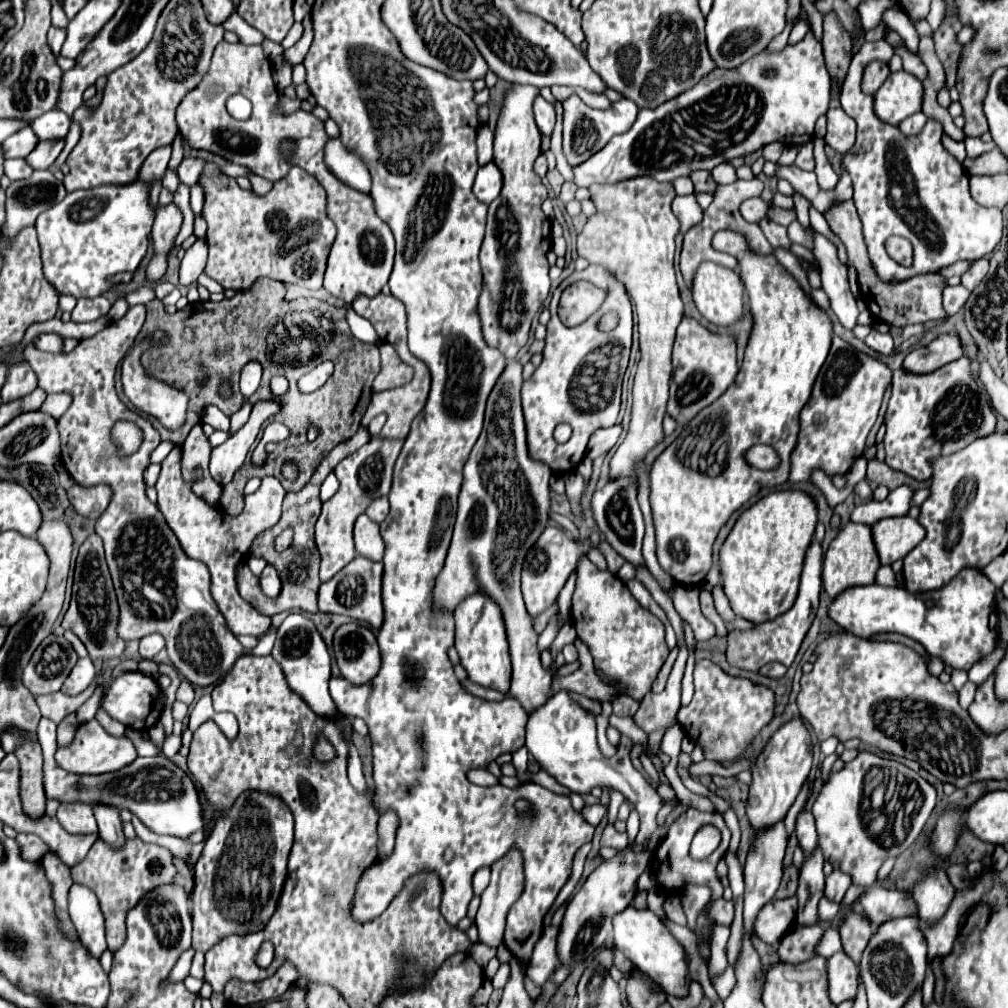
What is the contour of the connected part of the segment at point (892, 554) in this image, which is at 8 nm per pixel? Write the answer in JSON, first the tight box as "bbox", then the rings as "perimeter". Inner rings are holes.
{"bbox":[871,516,925,566],"perimeter":[[[909,516],[883,518],[871,526],[875,548],[881,564],[891,566],[895,560],[905,558],[923,538],[925,530]]]}

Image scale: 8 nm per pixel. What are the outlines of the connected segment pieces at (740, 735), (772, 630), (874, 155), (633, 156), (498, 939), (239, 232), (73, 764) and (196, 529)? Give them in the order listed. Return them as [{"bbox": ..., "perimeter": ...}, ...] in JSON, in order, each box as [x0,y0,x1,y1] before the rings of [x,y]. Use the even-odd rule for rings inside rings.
[{"bbox":[679,660,773,760],"perimeter":[[[699,660],[695,664],[695,694],[689,706],[679,710],[679,724],[687,736],[701,744],[707,760],[737,760],[745,746],[757,736],[757,732],[773,718],[773,692],[767,686],[757,686],[745,678],[733,678],[725,674],[717,664]]]},{"bbox":[727,540,823,672],"perimeter":[[[813,540],[803,562],[803,574],[801,574],[801,584],[799,584],[799,594],[791,610],[787,614],[781,614],[779,618],[763,624],[755,624],[749,630],[731,630],[727,636],[727,660],[731,666],[745,668],[757,672],[761,666],[767,662],[781,662],[783,666],[791,666],[805,634],[811,628],[811,622],[817,614],[819,608],[819,594],[821,594],[821,566],[823,566],[823,548],[821,542]]]},{"bbox":[841,40,1003,280],"perimeter":[[[877,40],[877,42],[865,42],[861,50],[853,56],[851,66],[847,70],[843,90],[841,90],[841,106],[843,110],[855,118],[857,122],[857,142],[853,148],[843,156],[843,166],[847,174],[853,180],[853,202],[857,206],[859,218],[863,222],[863,236],[869,248],[869,258],[873,262],[873,268],[883,280],[905,280],[917,274],[937,274],[941,268],[951,266],[957,260],[977,260],[995,250],[1003,236],[1003,218],[1001,210],[997,208],[985,208],[979,206],[971,194],[969,194],[969,176],[963,172],[961,162],[949,154],[941,142],[943,136],[943,124],[929,118],[921,134],[917,136],[905,136],[901,134],[899,128],[883,124],[875,112],[873,112],[873,96],[867,96],[861,92],[861,78],[863,78],[863,68],[871,60],[891,60],[893,48],[889,46],[887,40]],[[889,236],[903,236],[911,240],[913,244],[913,266],[901,266],[889,254],[885,252],[885,240]]]},{"bbox":[573,30,831,188],"perimeter":[[[810,30],[799,44],[785,46],[781,54],[765,56],[765,52],[761,52],[735,70],[715,70],[705,76],[693,90],[687,90],[685,94],[661,104],[659,108],[639,110],[637,122],[629,132],[611,138],[603,150],[573,168],[575,184],[587,188],[591,184],[613,184],[637,176],[651,176],[657,182],[673,182],[681,176],[689,176],[695,170],[711,172],[721,162],[731,162],[733,158],[753,154],[771,142],[799,146],[813,138],[817,118],[823,116],[829,108],[829,92],[831,84],[821,54],[821,44]],[[701,144],[713,148],[713,154],[701,156]]]},{"bbox":[475,850,523,946],"perimeter":[[[511,850],[505,858],[501,858],[499,862],[493,864],[491,868],[491,884],[485,888],[485,892],[481,894],[481,906],[475,918],[477,930],[479,930],[479,940],[487,946],[501,946],[503,944],[503,932],[505,932],[505,916],[509,912],[509,908],[513,906],[513,902],[519,898],[519,894],[523,892],[523,858],[517,850]]]},{"bbox":[201,162,337,292],"perimeter":[[[209,162],[201,184],[205,186],[203,218],[209,226],[205,238],[209,244],[205,274],[235,292],[251,288],[259,276],[309,290],[321,288],[337,230],[325,214],[325,190],[311,174],[295,166],[283,180],[275,182],[265,196],[259,196],[253,190],[241,190],[235,178],[219,174],[217,164]]]},{"bbox":[55,720,137,774],"perimeter":[[[97,720],[85,722],[77,726],[77,738],[71,746],[61,748],[55,756],[59,768],[65,768],[73,774],[105,774],[113,770],[121,770],[129,762],[137,758],[137,750],[129,738],[115,738],[103,730],[103,726]]]},{"bbox":[155,446,285,636],"perimeter":[[[175,446],[169,456],[161,462],[161,474],[155,484],[157,494],[159,494],[159,510],[163,512],[169,528],[175,532],[183,552],[193,558],[203,562],[209,568],[211,574],[211,592],[215,592],[215,602],[219,612],[223,614],[227,628],[233,634],[249,634],[249,636],[259,636],[267,632],[271,626],[271,618],[259,614],[253,606],[249,606],[237,590],[237,580],[235,580],[235,568],[239,562],[245,560],[247,550],[253,542],[253,538],[259,532],[265,532],[277,524],[281,518],[281,502],[285,496],[285,490],[277,478],[263,478],[261,488],[245,498],[245,510],[239,516],[229,516],[221,508],[209,506],[205,500],[195,496],[189,488],[187,482],[181,478],[181,448]]]}]

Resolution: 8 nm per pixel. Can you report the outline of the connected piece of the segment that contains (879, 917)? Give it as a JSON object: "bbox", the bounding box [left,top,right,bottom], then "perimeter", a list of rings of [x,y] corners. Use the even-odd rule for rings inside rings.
{"bbox":[859,884,917,924],"perimeter":[[[873,884],[861,898],[859,898],[863,910],[871,914],[871,920],[875,924],[883,924],[891,918],[899,916],[913,916],[917,914],[917,904],[913,902],[911,894],[899,892],[899,890],[885,890],[879,884]]]}

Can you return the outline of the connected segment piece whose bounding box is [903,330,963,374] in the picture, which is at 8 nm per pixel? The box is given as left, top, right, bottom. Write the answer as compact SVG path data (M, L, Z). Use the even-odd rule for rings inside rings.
M953 330L953 332L941 334L929 346L921 346L909 352L903 362L903 368L915 374L927 374L961 356L963 356L963 344L959 340L959 334Z

